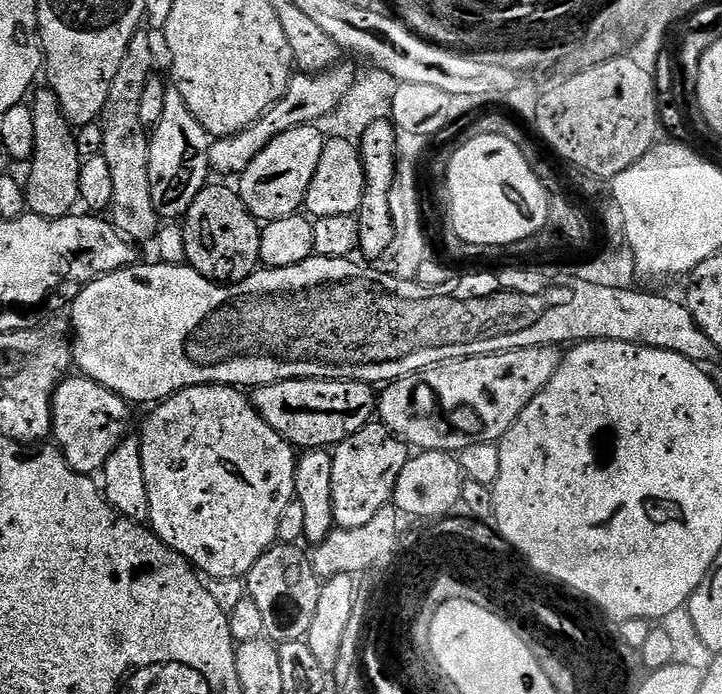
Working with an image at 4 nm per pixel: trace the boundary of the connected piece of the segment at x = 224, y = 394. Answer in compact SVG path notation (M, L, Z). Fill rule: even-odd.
M231 384L184 388L149 412L144 433L138 436L149 499L147 523L163 544L186 557L209 581L247 577L254 562L277 543L282 510L296 498L297 449L256 413L256 407L241 389Z

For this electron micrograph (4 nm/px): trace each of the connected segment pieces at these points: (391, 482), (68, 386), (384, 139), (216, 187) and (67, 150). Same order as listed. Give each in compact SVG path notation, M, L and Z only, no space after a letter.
M370 422L354 435L347 436L340 444L335 445L332 452L332 505L336 528L357 528L366 526L378 510L389 507L392 491L398 482L398 474L402 474L402 466L406 466L410 455L409 445L399 440L389 428L379 422Z
M69 375L60 381L52 394L52 436L55 447L63 452L66 462L84 476L99 473L106 458L116 453L116 447L129 435L128 423L133 409L127 400L106 390L89 376Z
M391 119L374 121L373 124L358 138L358 147L362 166L364 167L364 193L358 211L358 248L366 255L379 258L390 246L394 238L394 226L390 214L390 190L396 177L397 129Z
M209 183L194 198L182 217L185 261L206 279L215 284L230 285L250 278L261 267L260 230L255 216L246 210L239 191L224 184Z
M40 87L35 89L30 100L34 118L34 150L30 161L32 169L28 172L28 184L26 180L26 208L33 216L57 220L60 216L69 215L75 209L72 207L77 207L80 198L78 174L82 157L76 145L77 133L62 114L58 98L51 88Z

